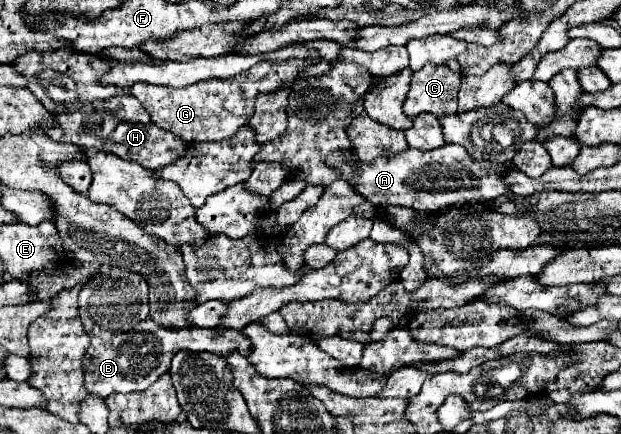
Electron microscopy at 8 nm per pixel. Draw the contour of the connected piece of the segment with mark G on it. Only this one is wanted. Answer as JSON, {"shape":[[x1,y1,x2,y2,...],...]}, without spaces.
{"shape":[[327,39,319,41,303,41,307,49,317,51,317,59,289,59,285,63,271,63,271,61,259,61,251,69,229,77,229,79,207,79,199,81,187,87,155,87,149,83,135,83,131,87,131,95,141,101,141,105,149,111,151,121,171,131,173,135,181,137,187,143,193,141,221,141,235,135,235,131,249,123,253,111,255,111,255,99,261,93,275,93,279,89,289,87,309,65,315,63,335,63,341,57,343,45]]}

